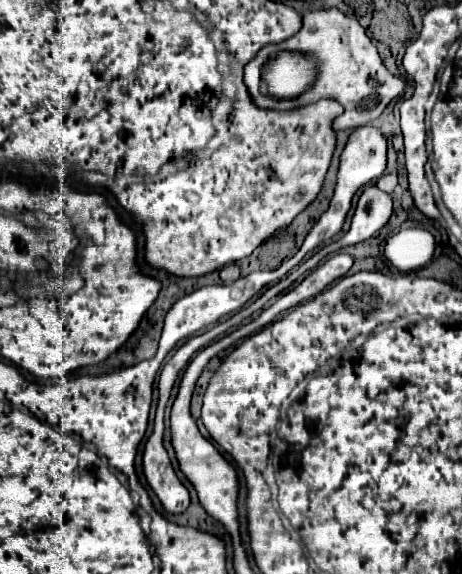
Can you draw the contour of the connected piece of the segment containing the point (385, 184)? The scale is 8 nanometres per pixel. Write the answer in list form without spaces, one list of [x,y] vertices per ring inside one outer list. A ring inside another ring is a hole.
[[[384,174],[384,176],[376,182],[376,186],[378,186],[382,192],[388,192],[388,194],[392,194],[392,192],[394,192],[396,184],[398,184],[396,174]]]

